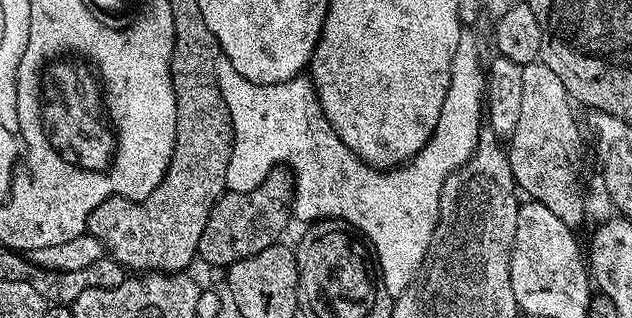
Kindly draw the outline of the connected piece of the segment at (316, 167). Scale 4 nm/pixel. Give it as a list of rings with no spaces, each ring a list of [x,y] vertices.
[[[462,31],[458,35],[458,47],[454,51],[454,63],[450,67],[450,87],[446,91],[446,103],[442,103],[442,115],[438,115],[438,127],[434,127],[434,131],[428,140],[427,149],[418,151],[418,155],[414,155],[411,161],[406,161],[402,165],[395,167],[377,167],[368,165],[360,160],[357,153],[351,153],[346,147],[346,143],[342,143],[342,139],[338,139],[338,135],[332,130],[331,123],[324,118],[324,112],[320,106],[320,100],[316,97],[316,86],[312,84],[312,78],[308,75],[301,75],[290,79],[286,83],[274,83],[273,85],[255,85],[250,83],[242,75],[238,75],[238,71],[234,71],[234,67],[222,55],[216,64],[216,85],[222,91],[222,99],[226,99],[226,107],[230,107],[230,115],[232,116],[232,130],[234,131],[234,139],[232,140],[232,154],[230,155],[230,167],[226,167],[226,186],[233,193],[245,193],[246,191],[254,191],[266,179],[266,175],[274,167],[287,167],[294,174],[294,217],[303,223],[311,223],[313,221],[323,221],[325,219],[335,219],[338,221],[347,221],[348,224],[355,227],[357,233],[363,235],[368,244],[372,246],[376,261],[380,265],[380,274],[386,283],[386,291],[395,299],[400,296],[402,291],[406,291],[406,287],[416,277],[416,270],[421,261],[424,260],[426,251],[430,247],[430,239],[434,235],[434,227],[440,218],[440,192],[444,186],[444,180],[458,167],[462,167],[476,153],[476,145],[480,142],[480,134],[482,126],[486,121],[486,65],[482,60],[480,62],[480,45],[476,42],[476,37],[472,31]]]

